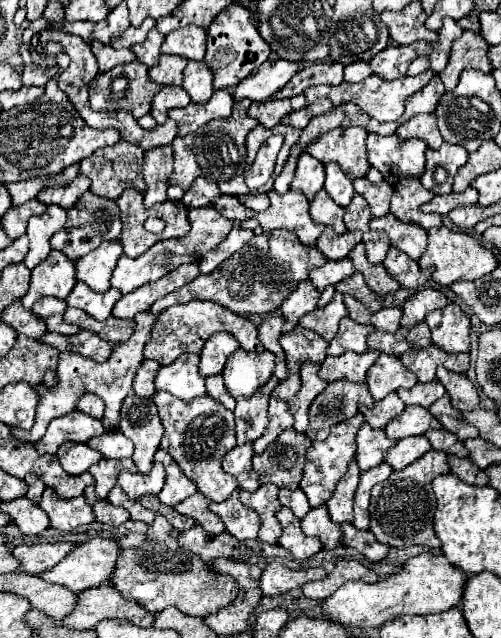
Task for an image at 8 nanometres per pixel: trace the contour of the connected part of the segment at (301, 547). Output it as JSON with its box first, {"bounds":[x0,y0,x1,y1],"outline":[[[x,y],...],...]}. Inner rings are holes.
{"bounds":[276,506,322,560],"outline":[[[282,506],[276,516],[278,516],[278,522],[282,524],[282,536],[278,544],[282,544],[288,552],[292,552],[294,558],[306,560],[322,550],[322,542],[318,538],[310,538],[302,532],[300,520],[294,516],[290,508]]]}

